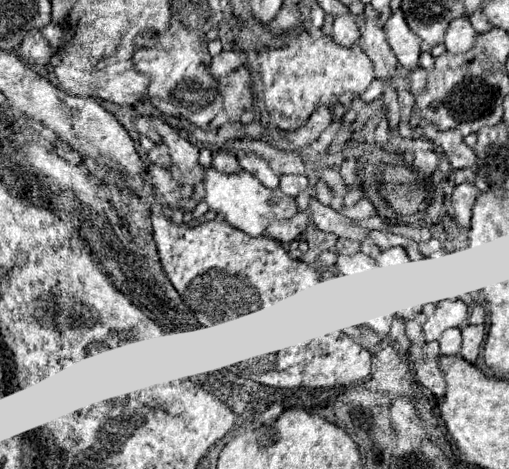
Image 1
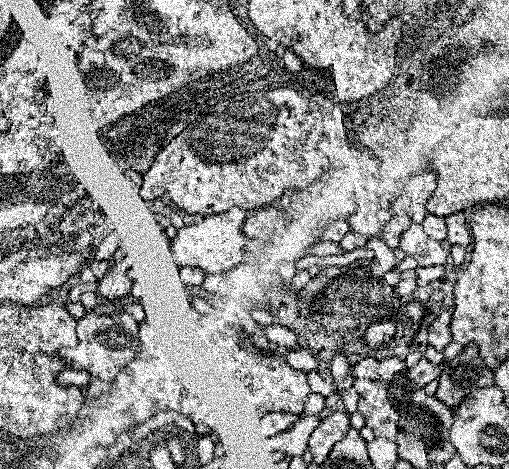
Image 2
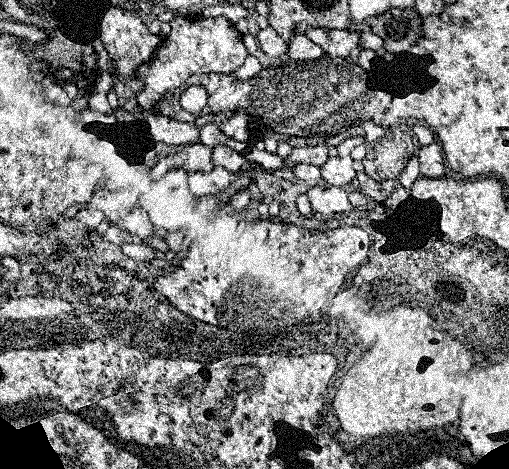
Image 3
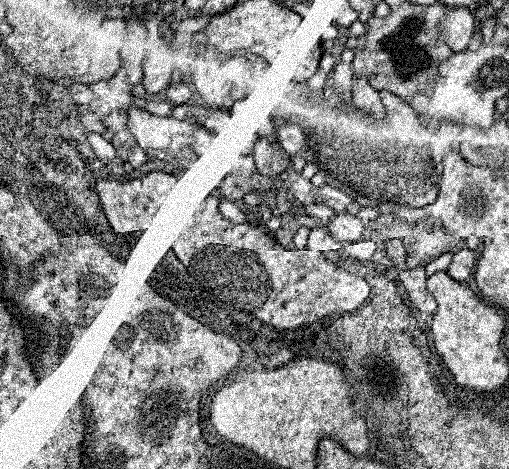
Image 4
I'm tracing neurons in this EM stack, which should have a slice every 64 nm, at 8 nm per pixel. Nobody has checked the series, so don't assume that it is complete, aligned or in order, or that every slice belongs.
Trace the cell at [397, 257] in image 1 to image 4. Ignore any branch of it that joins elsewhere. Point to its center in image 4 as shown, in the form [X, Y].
[346, 228]

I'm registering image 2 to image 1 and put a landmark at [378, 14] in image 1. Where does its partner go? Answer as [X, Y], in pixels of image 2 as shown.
[300, 453]

